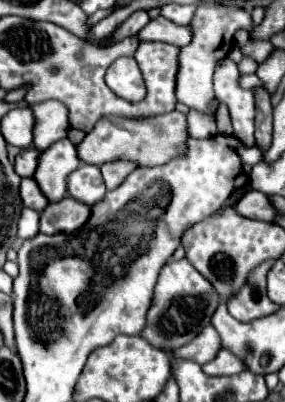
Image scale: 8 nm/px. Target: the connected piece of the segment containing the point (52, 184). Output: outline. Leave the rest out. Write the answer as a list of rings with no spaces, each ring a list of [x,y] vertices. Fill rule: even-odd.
[[[60,139],[40,153],[40,167],[36,169],[36,183],[48,201],[66,197],[66,179],[80,167],[80,157],[70,139]]]

